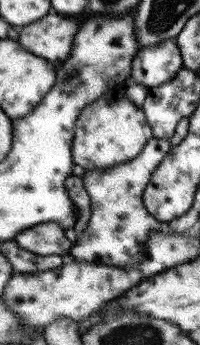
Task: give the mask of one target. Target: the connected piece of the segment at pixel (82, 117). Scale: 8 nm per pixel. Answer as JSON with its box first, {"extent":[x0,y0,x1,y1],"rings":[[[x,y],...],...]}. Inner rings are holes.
{"extent":[71,91,152,170],"rings":[[[105,91],[95,101],[84,105],[75,121],[71,157],[84,170],[111,167],[133,159],[152,138],[151,128],[143,110],[129,100],[123,91]]]}

